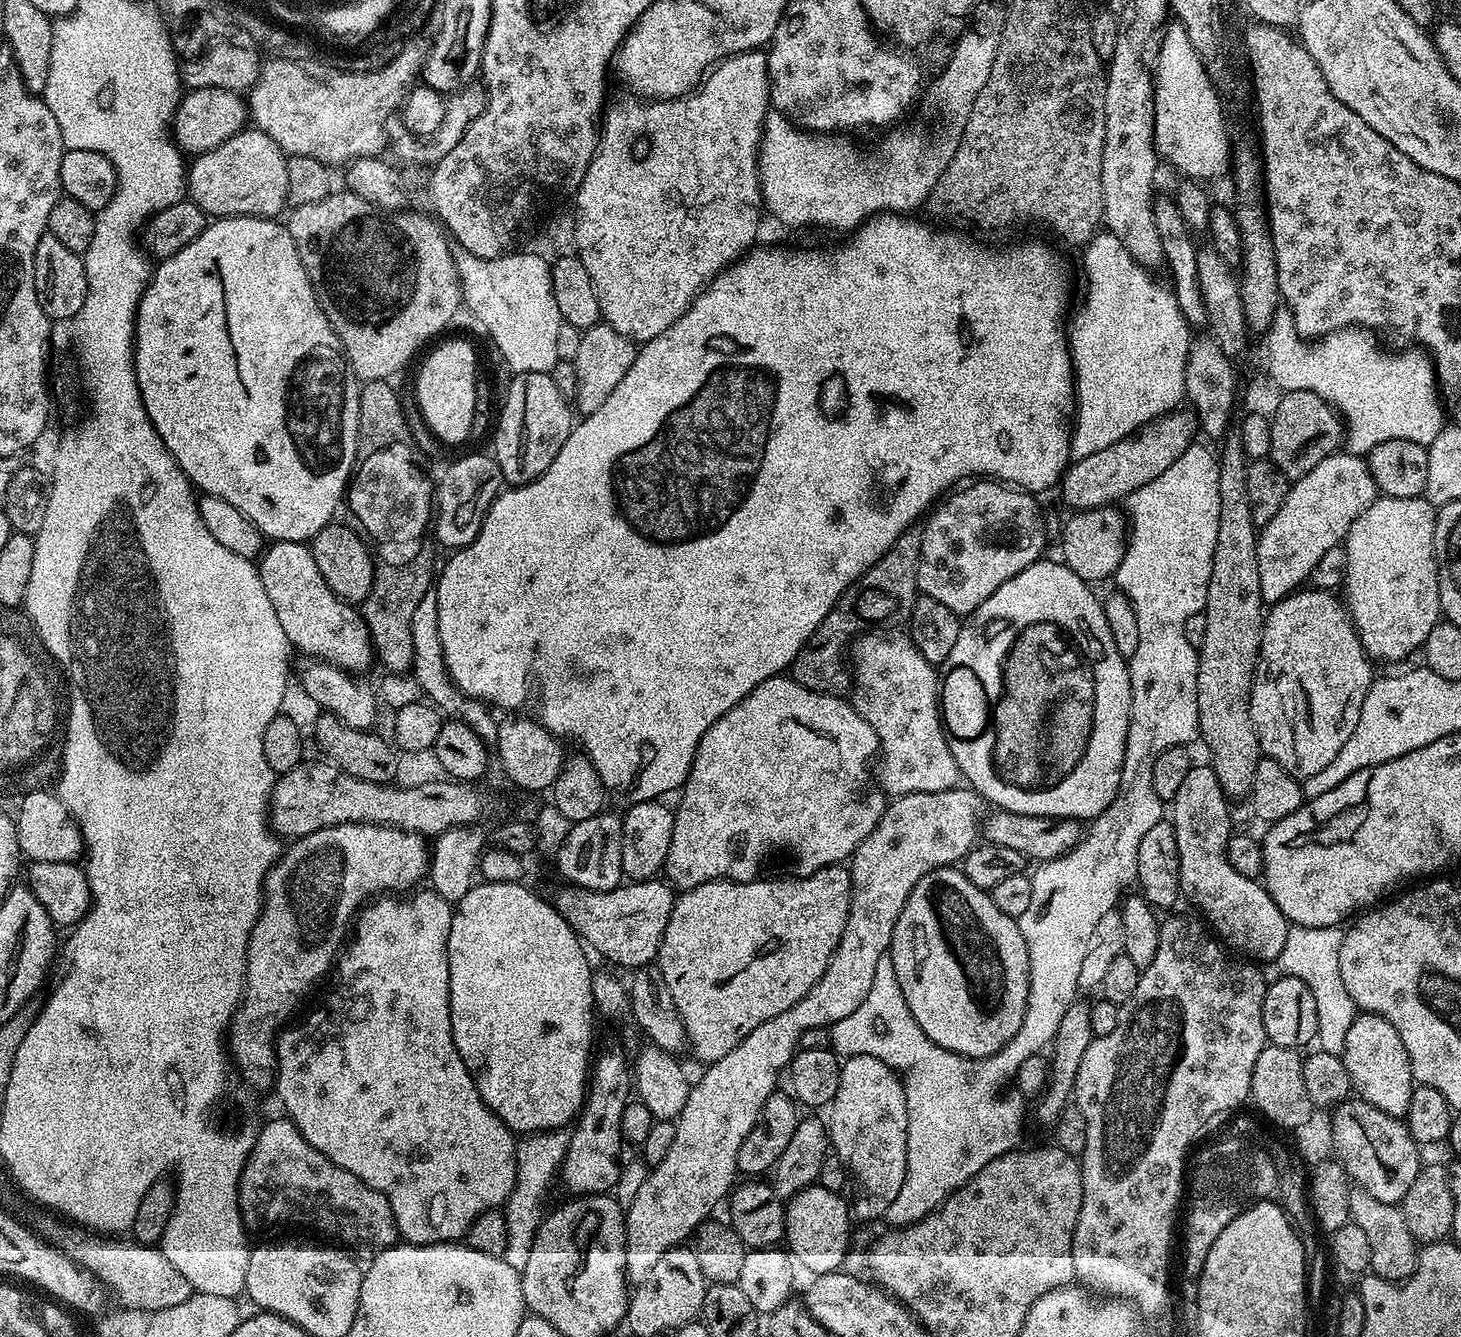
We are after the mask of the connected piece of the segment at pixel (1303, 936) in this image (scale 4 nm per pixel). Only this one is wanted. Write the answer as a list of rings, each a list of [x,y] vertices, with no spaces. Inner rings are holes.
[[[1289,927],[1286,934],[1286,946],[1282,946],[1282,954],[1274,961],[1275,967],[1280,967],[1279,971],[1283,975],[1302,978],[1302,982],[1306,982],[1306,986],[1310,986],[1310,994],[1314,994],[1314,1006],[1318,1006],[1318,1030],[1316,1031],[1315,1043],[1318,1045],[1319,1051],[1329,1052],[1339,1057],[1343,1057],[1346,1033],[1350,1031],[1350,1026],[1358,1014],[1354,998],[1350,998],[1350,990],[1346,990],[1346,985],[1342,982],[1342,970],[1338,970],[1338,950],[1342,950],[1343,937],[1344,932],[1339,927]]]

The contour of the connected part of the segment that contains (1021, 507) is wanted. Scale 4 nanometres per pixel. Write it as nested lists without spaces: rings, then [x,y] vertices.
[[[991,478],[977,479],[953,491],[927,517],[928,525],[923,525],[924,537],[918,562],[917,589],[923,595],[942,602],[942,606],[950,606],[950,610],[958,614],[976,612],[978,606],[982,606],[982,602],[986,602],[986,598],[990,598],[990,594],[994,594],[998,586],[1002,586],[1002,582],[1014,578],[1014,574],[1022,574],[1026,566],[1035,564],[1045,555],[1044,543],[1048,536],[1044,533],[1044,516],[1040,513],[1036,500],[1035,495],[1023,490],[1013,490]]]

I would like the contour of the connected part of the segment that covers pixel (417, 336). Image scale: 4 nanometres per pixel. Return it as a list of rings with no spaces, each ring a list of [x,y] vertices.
[[[347,190],[333,191],[332,195],[322,198],[322,202],[310,202],[310,206],[298,206],[287,213],[286,227],[290,238],[294,238],[294,246],[298,250],[298,258],[302,258],[302,266],[316,291],[316,300],[320,309],[326,314],[330,326],[336,331],[340,339],[340,347],[348,360],[348,367],[352,369],[357,381],[388,380],[395,372],[400,372],[416,356],[416,351],[427,342],[431,336],[436,336],[456,316],[456,311],[462,308],[462,291],[460,288],[460,275],[456,269],[456,258],[453,245],[446,235],[445,229],[431,215],[413,210],[400,210],[393,215],[391,211],[376,208],[370,202],[358,198]]]

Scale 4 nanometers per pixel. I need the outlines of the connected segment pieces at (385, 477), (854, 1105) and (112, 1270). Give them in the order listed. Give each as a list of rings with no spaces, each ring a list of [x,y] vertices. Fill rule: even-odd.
[[[388,448],[388,452],[380,452],[380,456],[372,456],[372,460],[364,464],[360,480],[350,480],[346,508],[348,504],[357,520],[355,523],[374,545],[375,555],[383,563],[398,566],[410,562],[426,542],[424,531],[427,528],[429,531],[434,516],[434,484],[432,480],[424,484],[428,478],[425,469],[416,472],[416,468],[408,464],[408,452],[404,452],[404,448]]]
[[[873,1056],[847,1057],[840,1066],[838,1094],[826,1112],[826,1127],[831,1151],[864,1191],[851,1201],[851,1215],[857,1221],[879,1221],[906,1179],[908,1111],[904,1083],[896,1071]]]
[[[56,1220],[46,1221],[43,1235],[78,1266],[103,1282],[105,1289],[111,1295],[112,1292],[116,1295],[116,1304],[121,1309],[151,1314],[166,1310],[169,1306],[179,1306],[192,1296],[190,1282],[186,1282],[186,1278],[159,1247],[129,1242],[127,1239],[103,1240],[100,1237],[103,1235],[89,1234],[83,1227],[64,1224]]]

